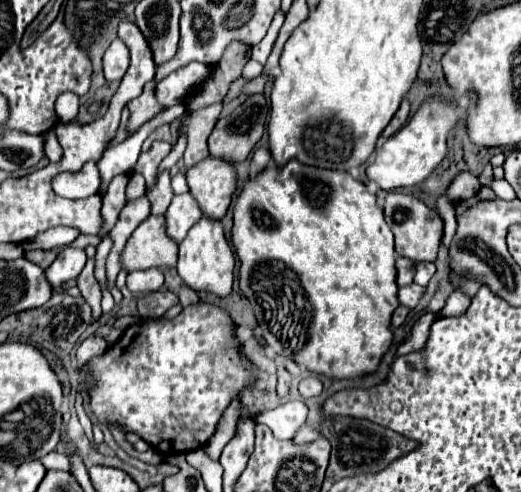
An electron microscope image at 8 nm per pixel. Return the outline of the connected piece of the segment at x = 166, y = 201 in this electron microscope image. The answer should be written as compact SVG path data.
M163 172L159 176L157 188L153 188L147 196L151 200L151 212L153 214L165 214L165 210L171 204L171 198L173 198L173 188L171 188L171 176L169 176L169 172Z

